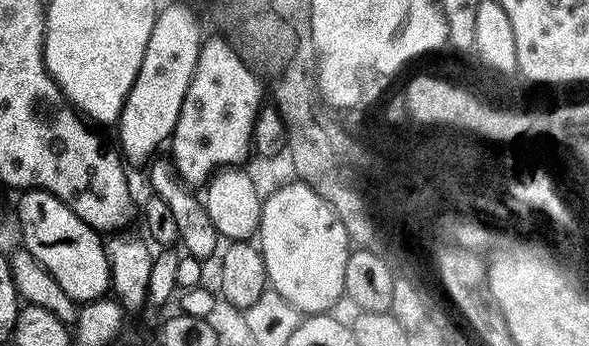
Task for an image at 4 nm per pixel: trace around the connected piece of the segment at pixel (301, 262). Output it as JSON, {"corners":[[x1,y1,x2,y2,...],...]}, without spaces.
{"corners":[[293,180,264,199,256,238,266,265,267,283,303,315,333,311,333,306,343,301,344,268,352,243,334,209,308,184]]}

